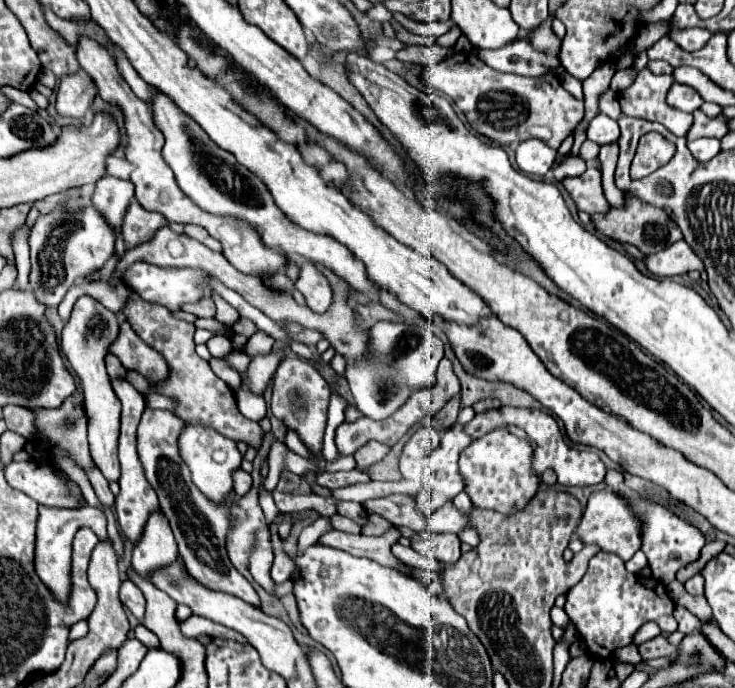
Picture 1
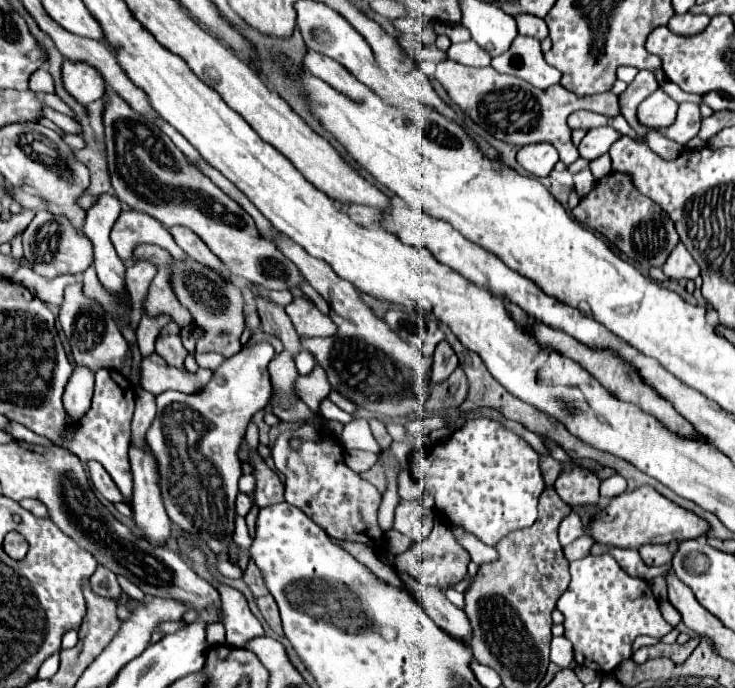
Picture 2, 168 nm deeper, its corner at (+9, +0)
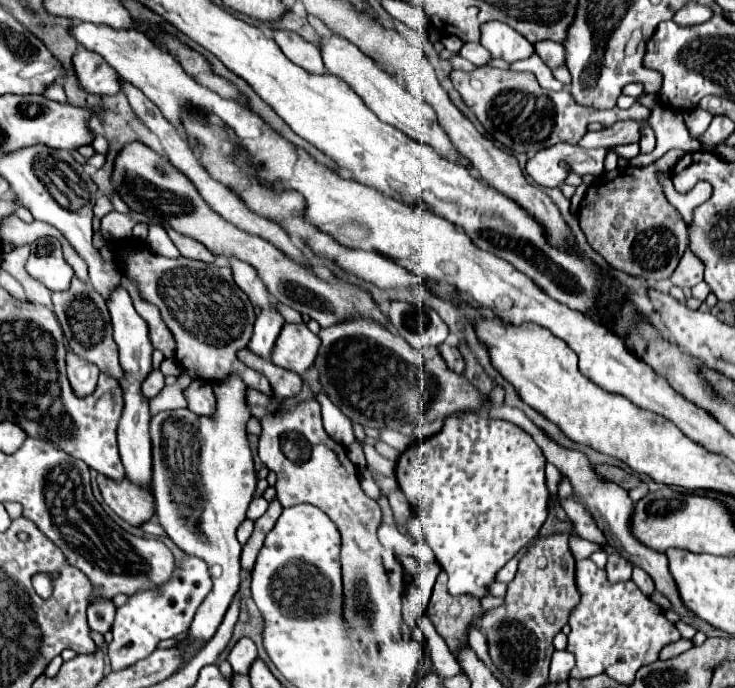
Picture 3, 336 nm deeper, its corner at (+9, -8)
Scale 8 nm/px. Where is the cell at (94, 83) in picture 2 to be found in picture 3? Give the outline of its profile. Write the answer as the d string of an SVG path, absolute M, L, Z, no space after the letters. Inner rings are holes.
M79 47L73 55L73 69L83 91L89 95L117 95L119 93L119 75L111 69L105 59L85 47Z

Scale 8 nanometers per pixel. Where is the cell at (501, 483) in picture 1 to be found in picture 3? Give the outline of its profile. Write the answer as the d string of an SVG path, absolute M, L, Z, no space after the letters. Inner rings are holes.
M477 413L449 415L445 419L445 423L443 423L443 429L437 435L411 445L399 457L395 475L397 475L397 483L399 483L401 491L409 499L411 507L417 509L417 517L421 519L423 529L425 529L425 541L427 541L427 545L433 549L435 559L441 565L441 569L445 569L447 575L449 575L449 593L453 593L453 595L473 593L475 597L481 597L485 593L485 587L495 579L495 573L509 559L513 559L519 553L519 549L523 549L531 539L537 537L541 525L545 523L545 519L549 515L549 505L547 505L547 501L549 501L549 489L547 489L547 479L545 479L545 457L543 457L541 449L535 445L535 441L523 429L519 429L517 425L513 425L509 421L503 421L503 419L491 419L491 421L487 421L487 419L481 419Z

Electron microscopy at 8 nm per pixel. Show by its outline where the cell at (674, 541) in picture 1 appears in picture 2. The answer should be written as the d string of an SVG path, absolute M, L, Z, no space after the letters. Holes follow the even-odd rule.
M645 545L639 549L639 555L649 567L659 567L673 559L673 551L669 551L667 545Z

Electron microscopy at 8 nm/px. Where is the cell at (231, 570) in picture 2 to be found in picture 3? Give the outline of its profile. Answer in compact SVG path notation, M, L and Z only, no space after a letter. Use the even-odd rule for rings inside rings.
M187 557L175 571L175 577L165 585L157 587L155 591L141 591L129 597L127 605L117 609L117 617L113 623L113 641L109 643L109 663L111 671L125 669L143 657L149 657L157 643L163 639L177 637L187 631L193 621L193 615L201 601L211 591L213 581L209 577L207 565L197 557Z

